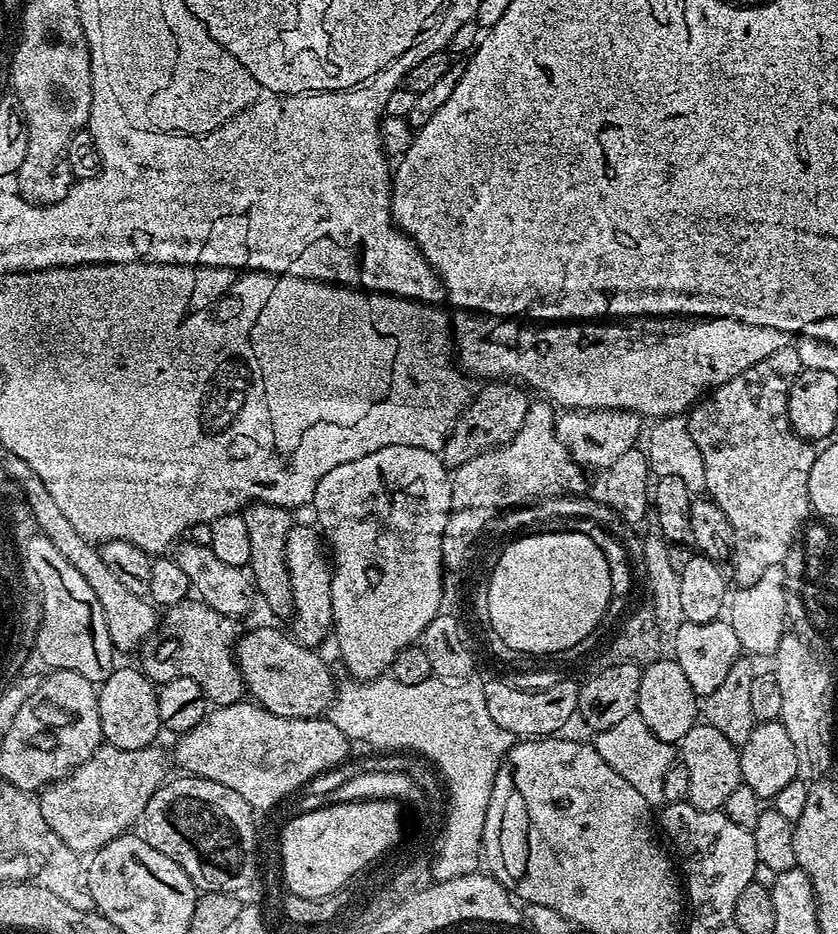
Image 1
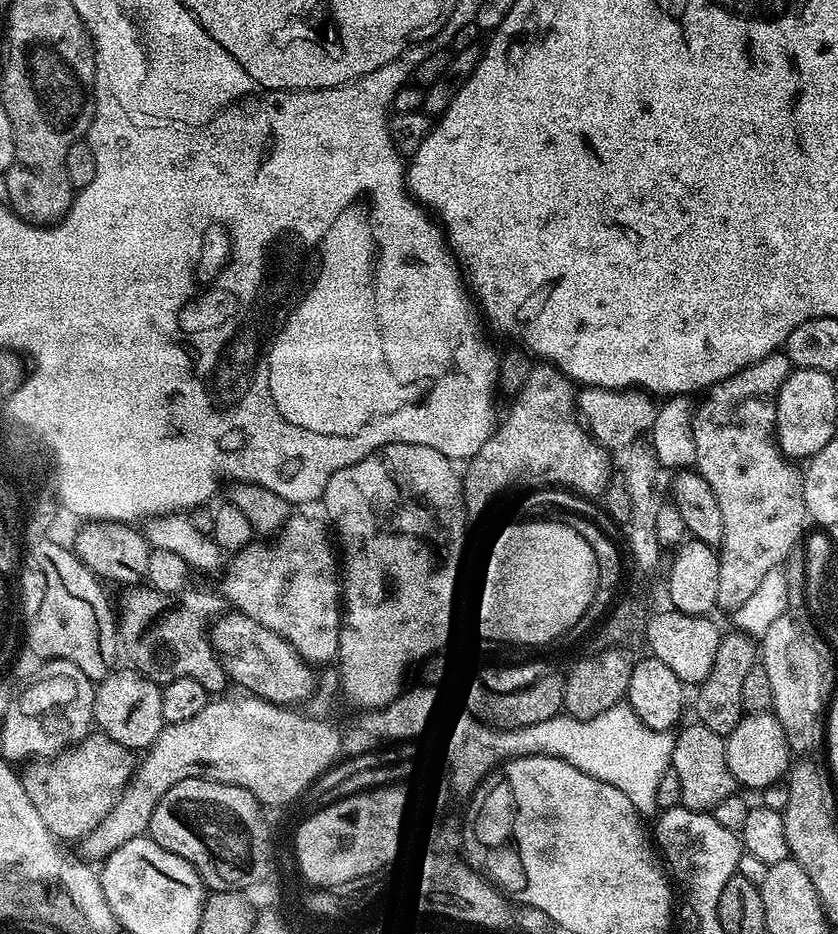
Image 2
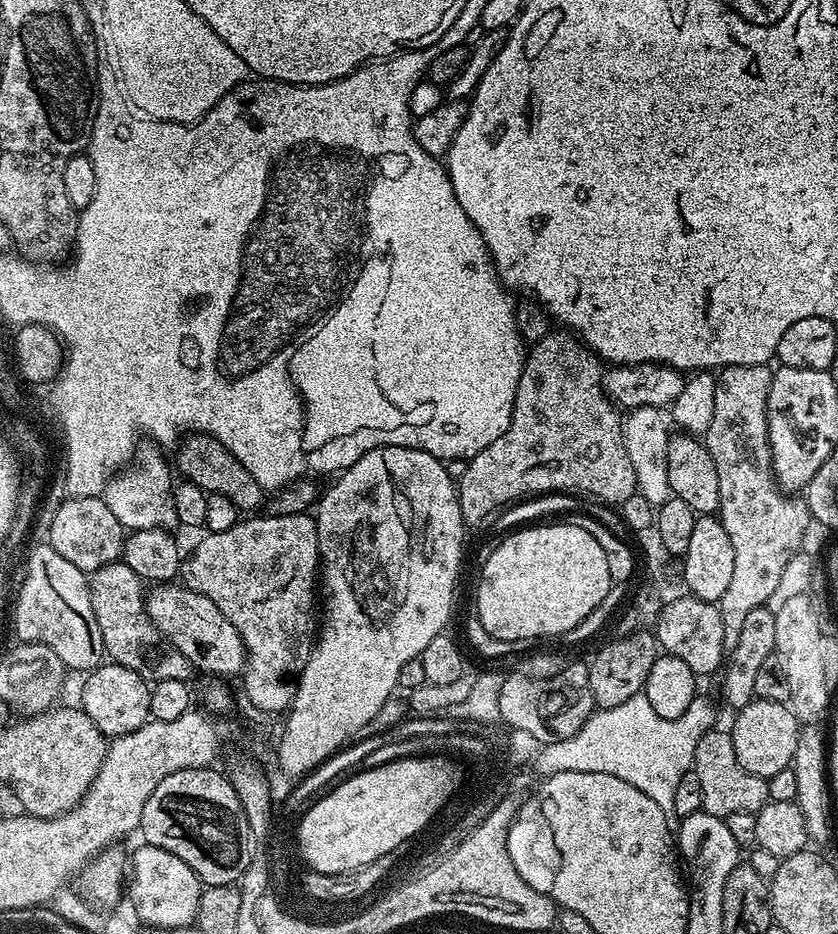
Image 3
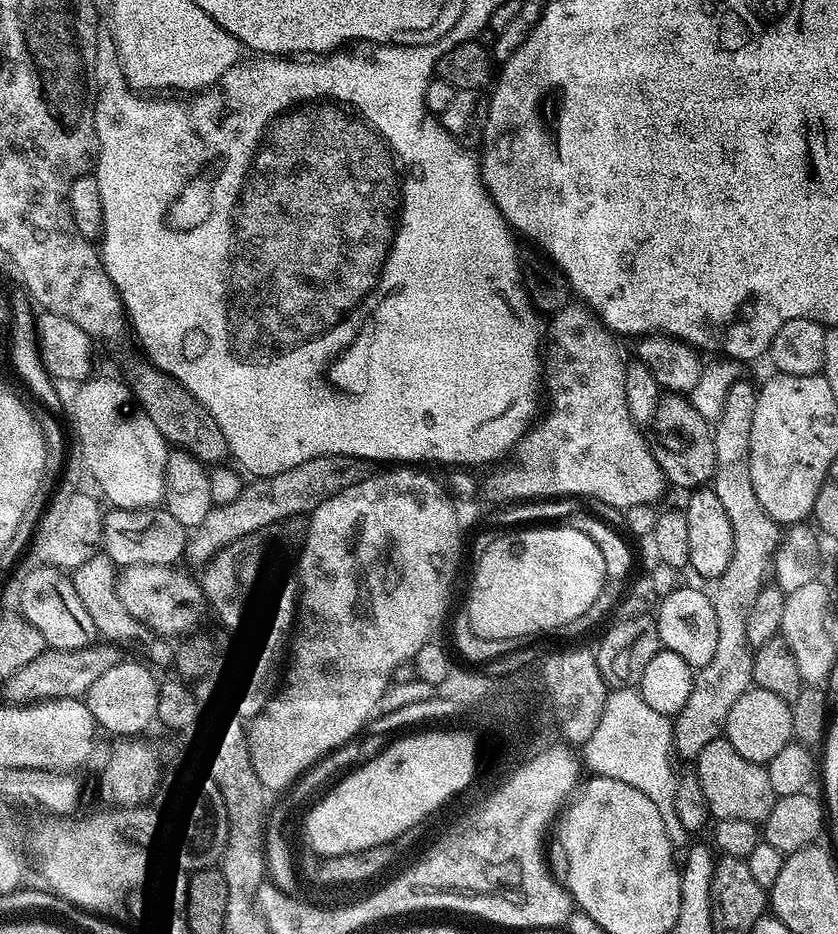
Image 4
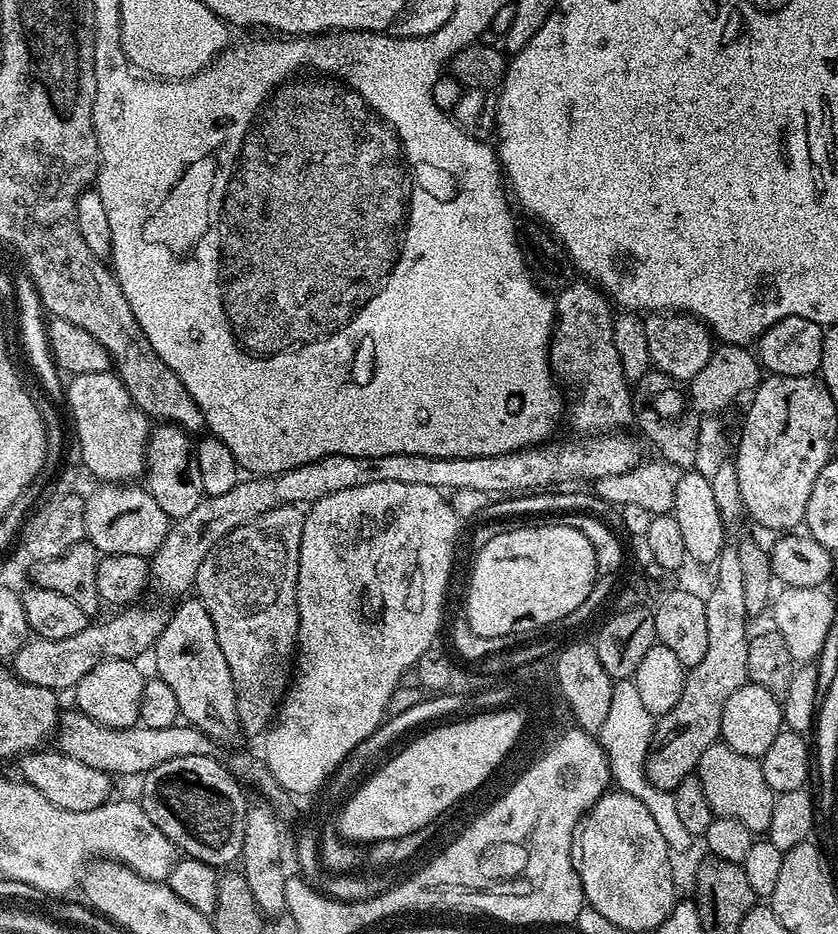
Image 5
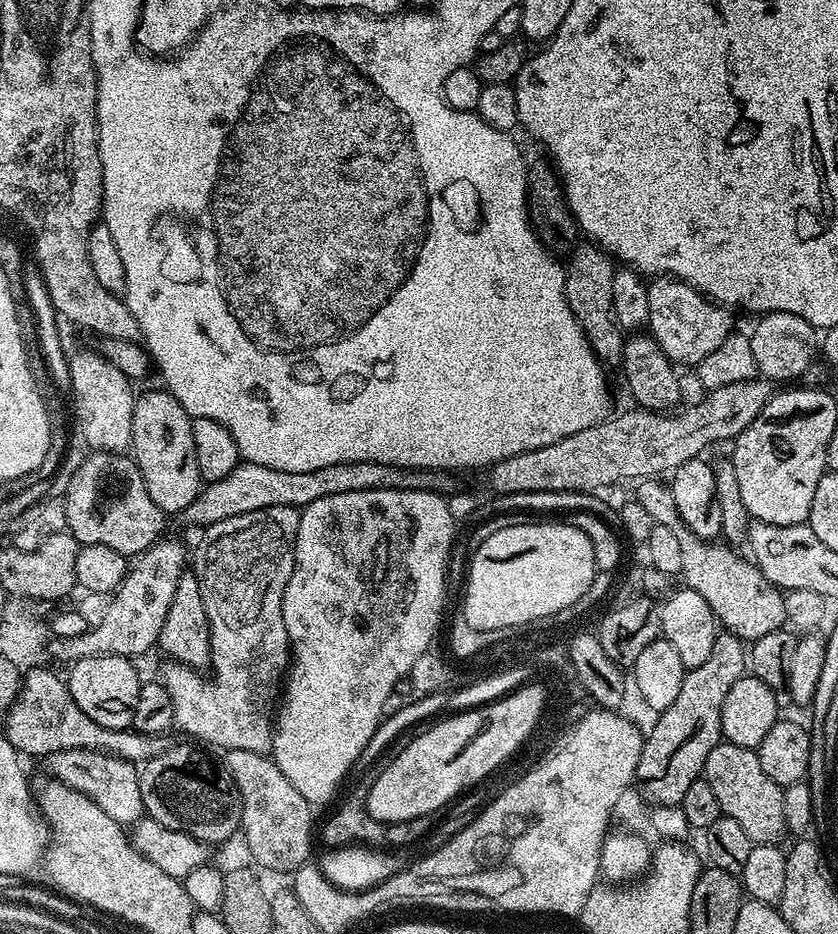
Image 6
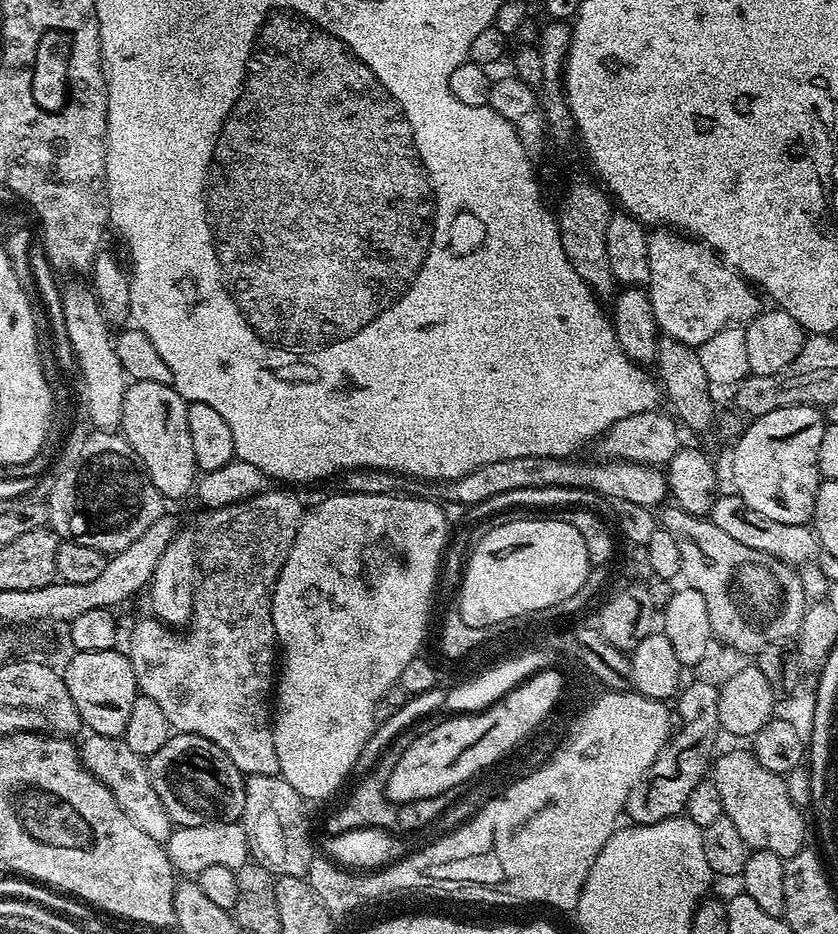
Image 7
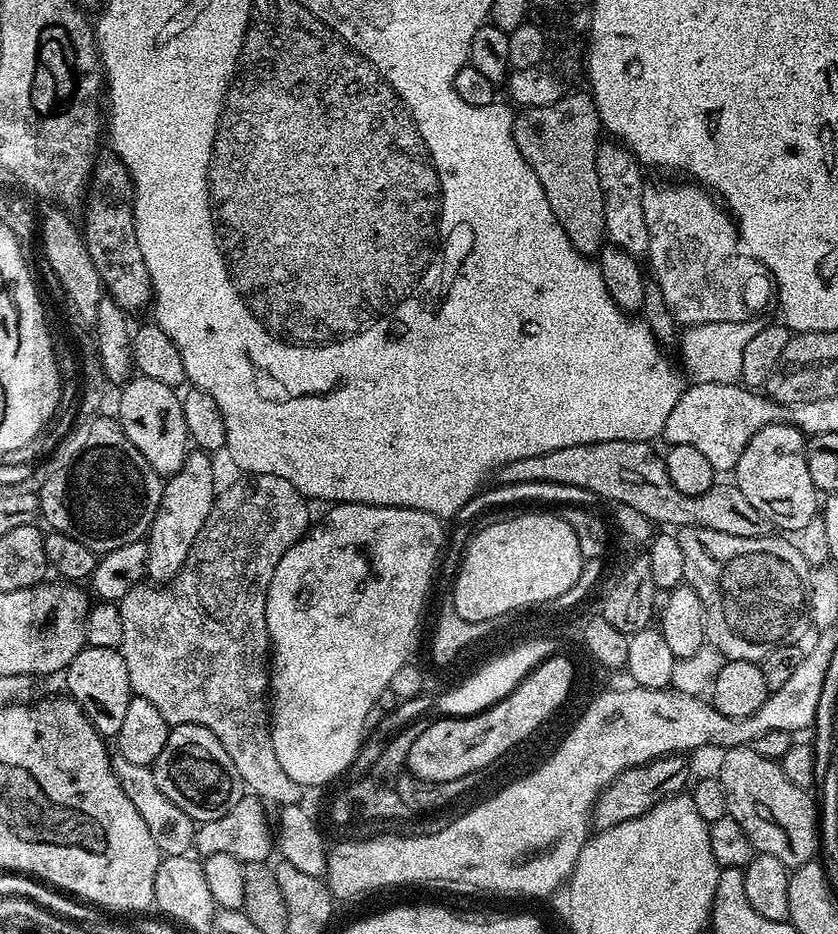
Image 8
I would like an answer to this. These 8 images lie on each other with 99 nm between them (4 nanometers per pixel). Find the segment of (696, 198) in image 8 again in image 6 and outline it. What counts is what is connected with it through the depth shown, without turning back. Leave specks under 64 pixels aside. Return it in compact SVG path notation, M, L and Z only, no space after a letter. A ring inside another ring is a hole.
M656 278L647 285L649 294L649 318L647 331L658 342L673 365L703 365L728 336L733 335L733 313L722 304L708 299L703 292L685 284L683 280Z

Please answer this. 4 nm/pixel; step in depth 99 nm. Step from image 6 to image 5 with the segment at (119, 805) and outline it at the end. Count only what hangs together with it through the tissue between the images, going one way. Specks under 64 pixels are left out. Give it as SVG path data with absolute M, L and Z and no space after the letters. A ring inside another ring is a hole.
M44 751L25 752L23 756L19 757L20 772L18 772L18 776L25 784L46 794L46 798L55 808L85 812L108 803L114 792L114 780L109 773L94 770L94 766L86 766L86 762L78 762L78 758L70 758L61 752Z

